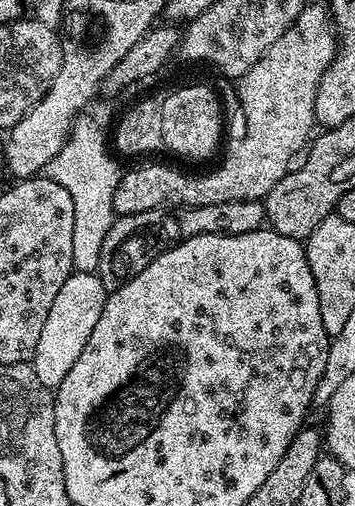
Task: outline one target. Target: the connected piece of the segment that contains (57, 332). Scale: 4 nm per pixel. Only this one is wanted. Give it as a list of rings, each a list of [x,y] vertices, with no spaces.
[[[73,272],[65,284],[61,284],[61,292],[57,292],[57,300],[53,300],[53,308],[49,308],[49,317],[41,336],[37,340],[37,352],[29,363],[37,372],[37,380],[49,388],[58,388],[69,368],[73,368],[77,356],[81,356],[81,348],[85,348],[85,340],[93,333],[97,320],[101,317],[101,308],[107,303],[108,290],[104,288],[98,273],[81,274]]]

